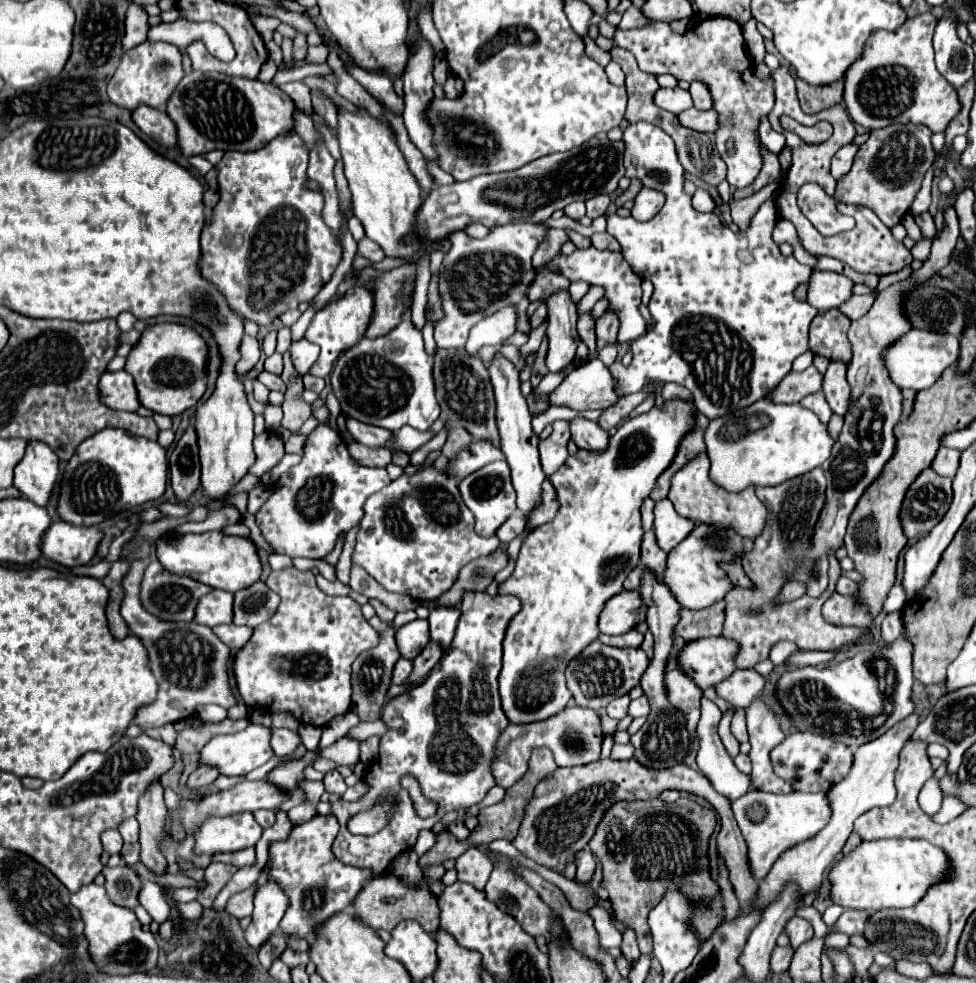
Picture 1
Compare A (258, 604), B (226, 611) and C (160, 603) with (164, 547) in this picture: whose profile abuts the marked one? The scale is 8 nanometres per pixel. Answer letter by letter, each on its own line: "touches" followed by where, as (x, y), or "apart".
A: touches (246, 586)
B: touches (224, 590)
C: touches (182, 575)

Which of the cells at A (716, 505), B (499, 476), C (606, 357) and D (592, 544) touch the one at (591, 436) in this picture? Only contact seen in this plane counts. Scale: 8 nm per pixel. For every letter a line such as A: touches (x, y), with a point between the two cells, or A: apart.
A: apart
B: apart
C: apart
D: touches (597, 451)

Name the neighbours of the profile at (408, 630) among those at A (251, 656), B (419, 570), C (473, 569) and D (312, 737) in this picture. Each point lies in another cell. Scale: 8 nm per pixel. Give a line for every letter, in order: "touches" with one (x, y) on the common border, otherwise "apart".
A: apart
B: apart
C: apart
D: apart

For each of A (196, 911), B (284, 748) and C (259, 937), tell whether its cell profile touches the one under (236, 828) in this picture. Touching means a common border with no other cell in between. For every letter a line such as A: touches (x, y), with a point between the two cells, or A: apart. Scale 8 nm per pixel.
A: apart
B: apart
C: apart

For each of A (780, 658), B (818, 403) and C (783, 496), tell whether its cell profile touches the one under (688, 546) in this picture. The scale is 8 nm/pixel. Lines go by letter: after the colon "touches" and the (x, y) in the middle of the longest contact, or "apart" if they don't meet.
A: apart
B: apart
C: touches (727, 591)

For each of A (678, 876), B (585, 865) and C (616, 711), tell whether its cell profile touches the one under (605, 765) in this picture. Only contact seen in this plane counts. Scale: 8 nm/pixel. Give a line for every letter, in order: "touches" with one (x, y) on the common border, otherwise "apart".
A: touches (610, 809)
B: touches (580, 850)
C: apart

